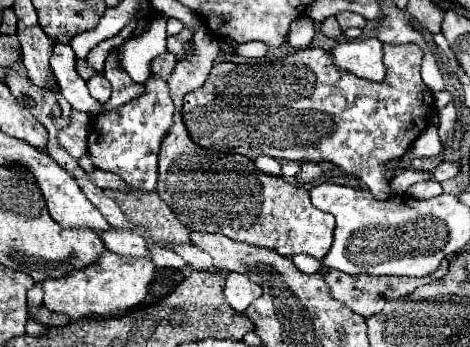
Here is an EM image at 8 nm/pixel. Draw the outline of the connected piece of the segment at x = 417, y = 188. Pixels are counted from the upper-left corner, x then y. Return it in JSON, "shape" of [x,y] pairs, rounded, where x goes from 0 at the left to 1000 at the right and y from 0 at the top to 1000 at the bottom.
{"shape":[[[915,516],[915,522],[894,522],[894,527],[872,533],[864,556],[885,568],[885,573],[919,573],[919,568],[932,568],[940,556],[940,539],[932,522]]]}

